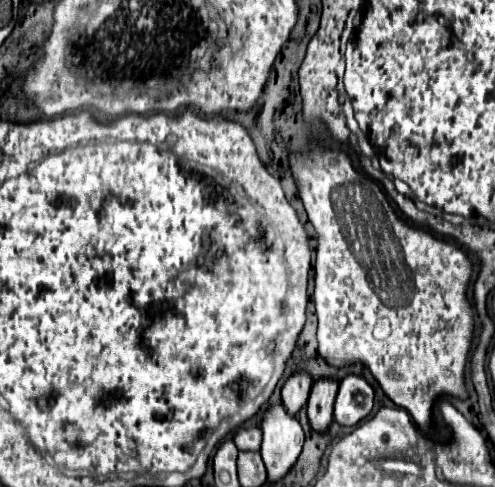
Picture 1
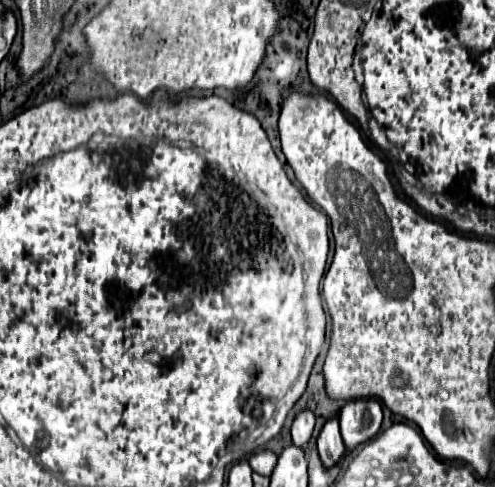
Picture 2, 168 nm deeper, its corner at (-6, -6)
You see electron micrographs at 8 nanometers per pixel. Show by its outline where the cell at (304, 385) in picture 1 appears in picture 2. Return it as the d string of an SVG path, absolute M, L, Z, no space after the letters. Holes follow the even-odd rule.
M302 410L296 414L294 422L292 422L292 442L296 446L306 446L310 436L312 436L312 430L314 430L314 414L310 410Z

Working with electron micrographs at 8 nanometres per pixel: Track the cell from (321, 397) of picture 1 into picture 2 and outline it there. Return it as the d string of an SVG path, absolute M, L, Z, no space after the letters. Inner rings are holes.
M332 416L322 426L316 444L318 444L318 454L322 458L322 464L326 468L334 466L342 458L342 454L344 454L344 442L342 442L340 426L338 426L338 416Z

